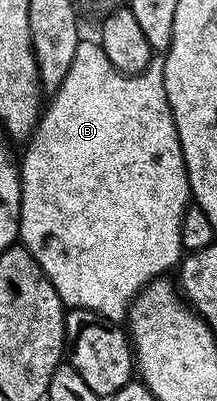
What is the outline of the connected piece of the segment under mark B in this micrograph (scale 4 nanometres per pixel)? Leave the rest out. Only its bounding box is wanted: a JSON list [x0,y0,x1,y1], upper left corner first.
[20,40,191,323]

